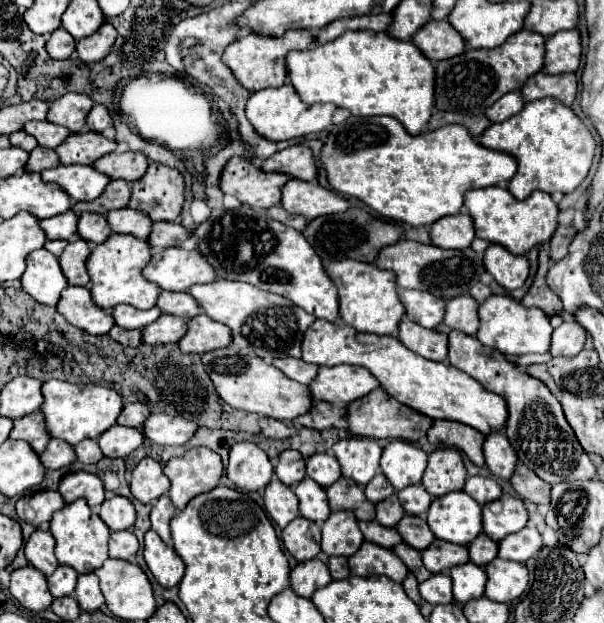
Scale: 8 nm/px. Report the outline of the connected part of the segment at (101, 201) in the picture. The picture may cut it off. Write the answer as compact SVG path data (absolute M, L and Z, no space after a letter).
M112 180L102 196L98 196L92 202L74 202L72 212L82 214L82 212L96 212L96 214L108 214L110 210L116 208L126 208L130 200L130 186L124 180Z

